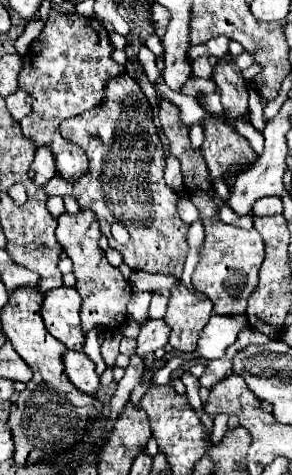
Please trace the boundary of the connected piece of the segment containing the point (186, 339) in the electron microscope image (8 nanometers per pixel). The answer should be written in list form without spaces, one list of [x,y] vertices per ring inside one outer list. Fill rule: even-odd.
[[[173,289],[169,307],[165,313],[167,325],[173,329],[169,345],[181,353],[197,351],[197,341],[213,313],[213,303],[209,299],[199,301],[187,289]]]

